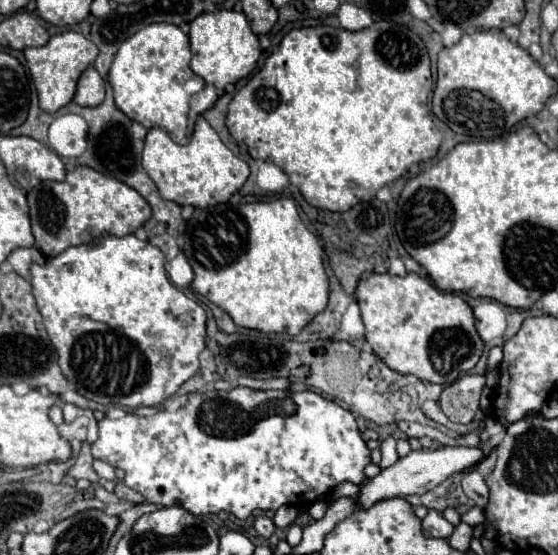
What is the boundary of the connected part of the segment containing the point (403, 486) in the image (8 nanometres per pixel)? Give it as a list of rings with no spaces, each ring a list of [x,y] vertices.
[[[436,447],[436,449],[412,451],[410,455],[398,459],[398,463],[384,469],[374,479],[370,479],[368,483],[362,485],[358,507],[368,509],[374,503],[378,503],[382,499],[390,499],[390,497],[408,497],[414,493],[422,495],[422,493],[434,489],[436,485],[440,485],[446,477],[476,467],[482,459],[484,459],[484,451],[478,447]]]

